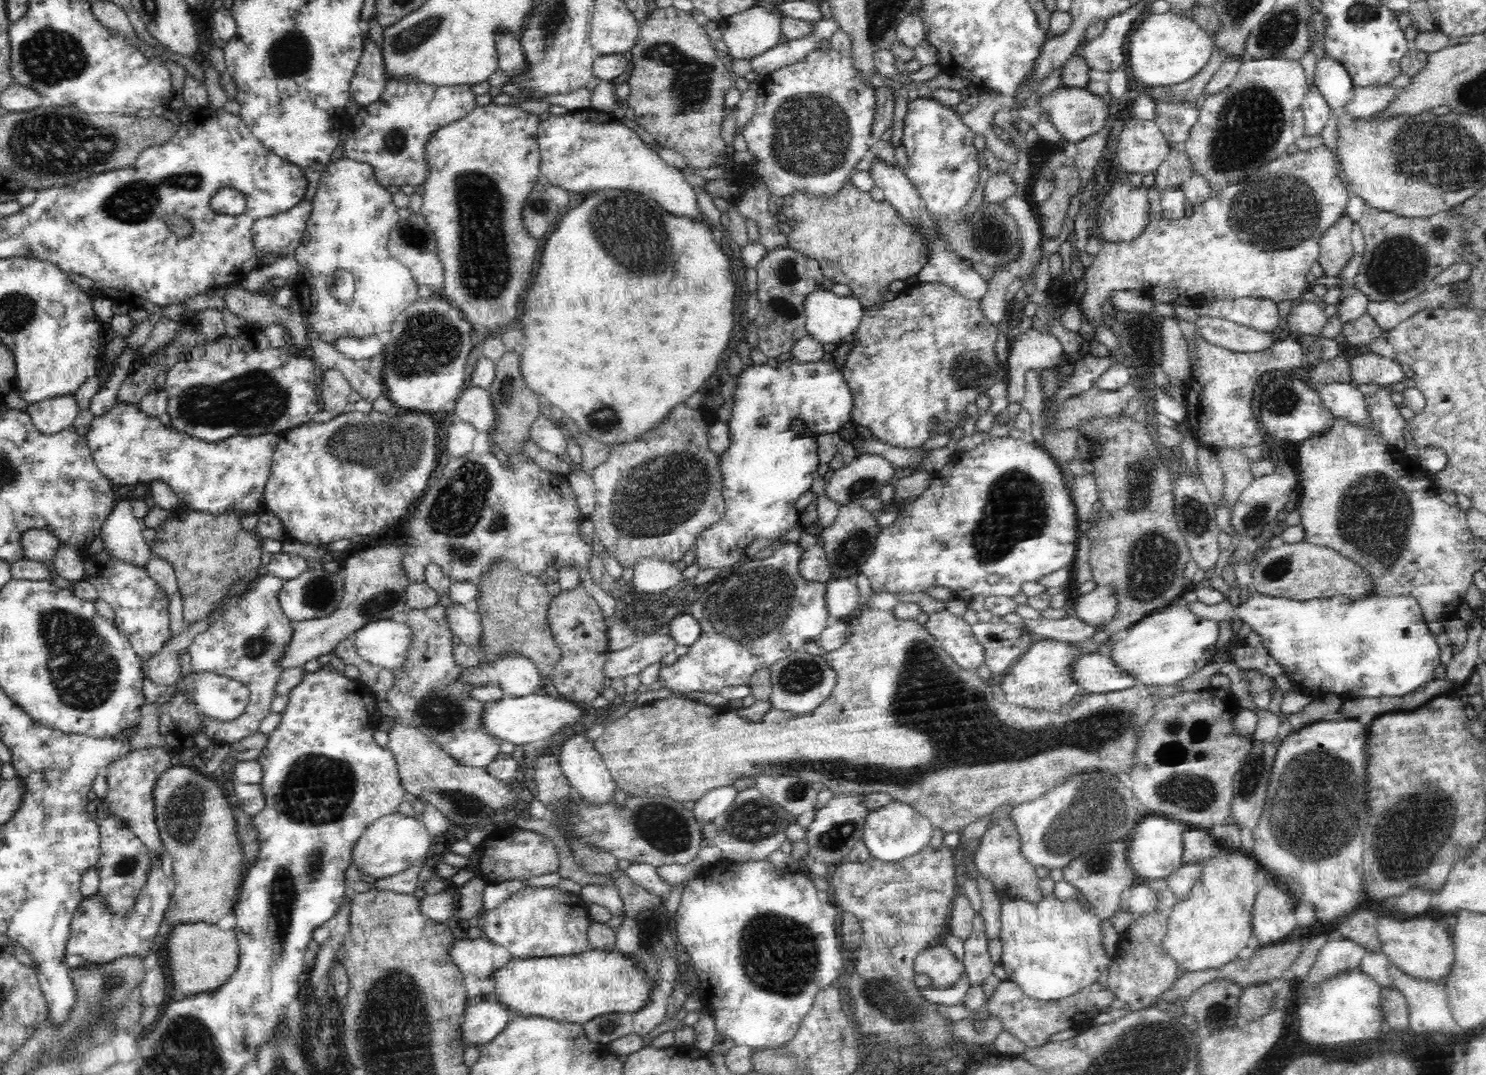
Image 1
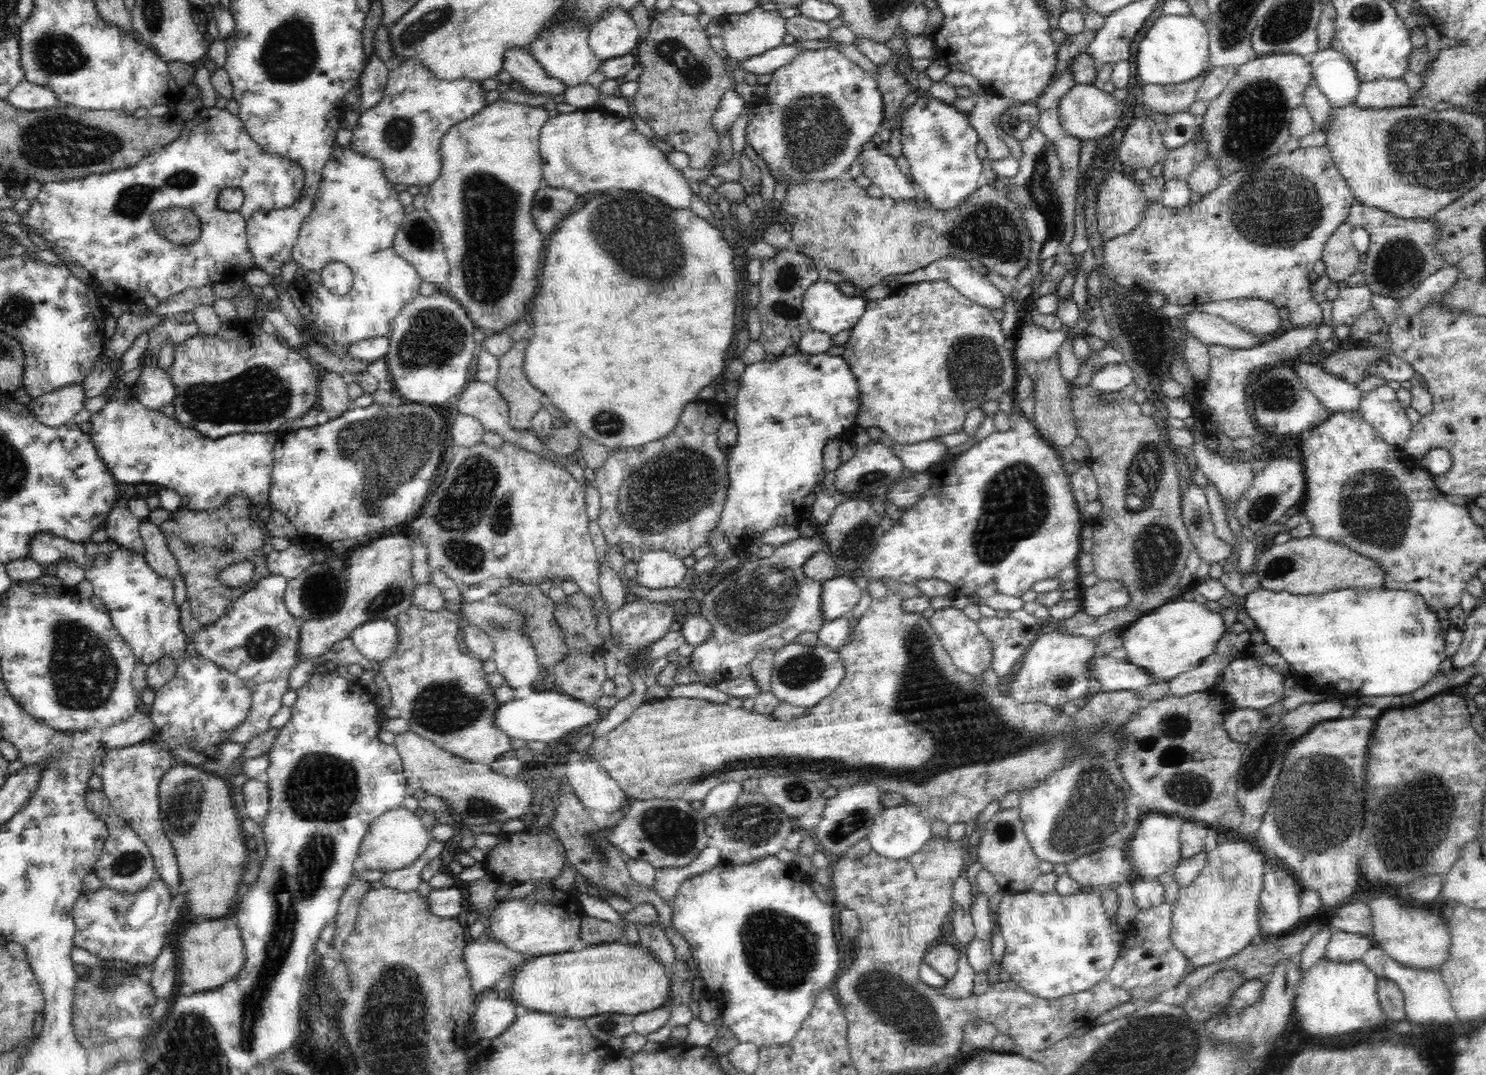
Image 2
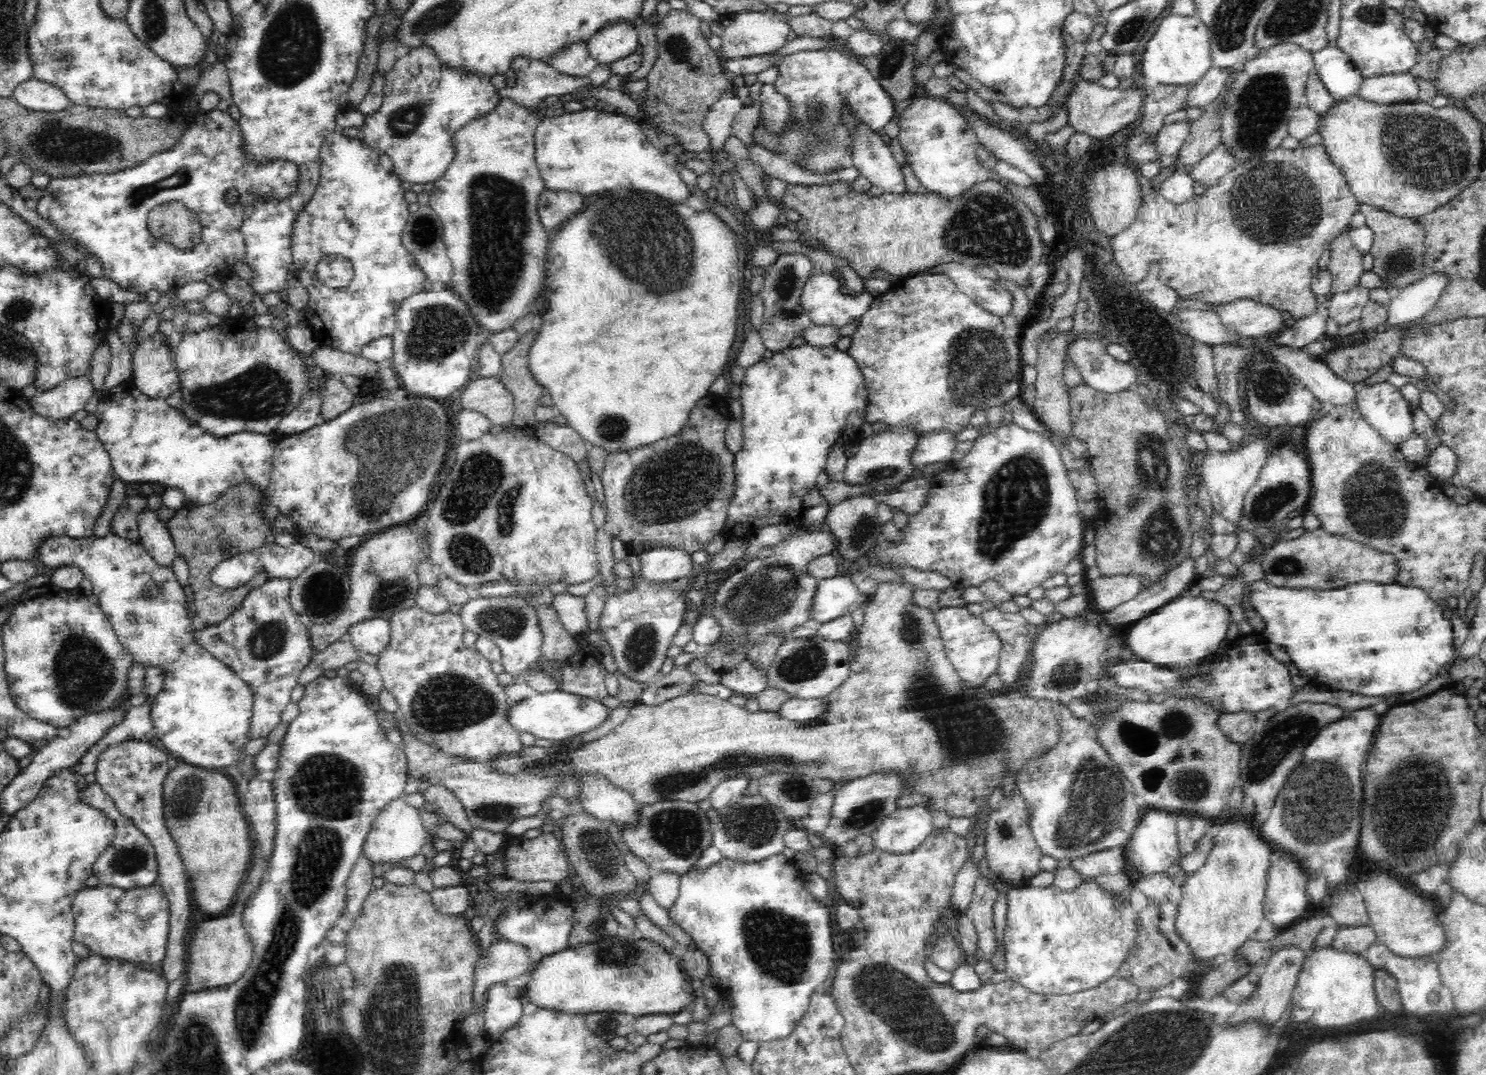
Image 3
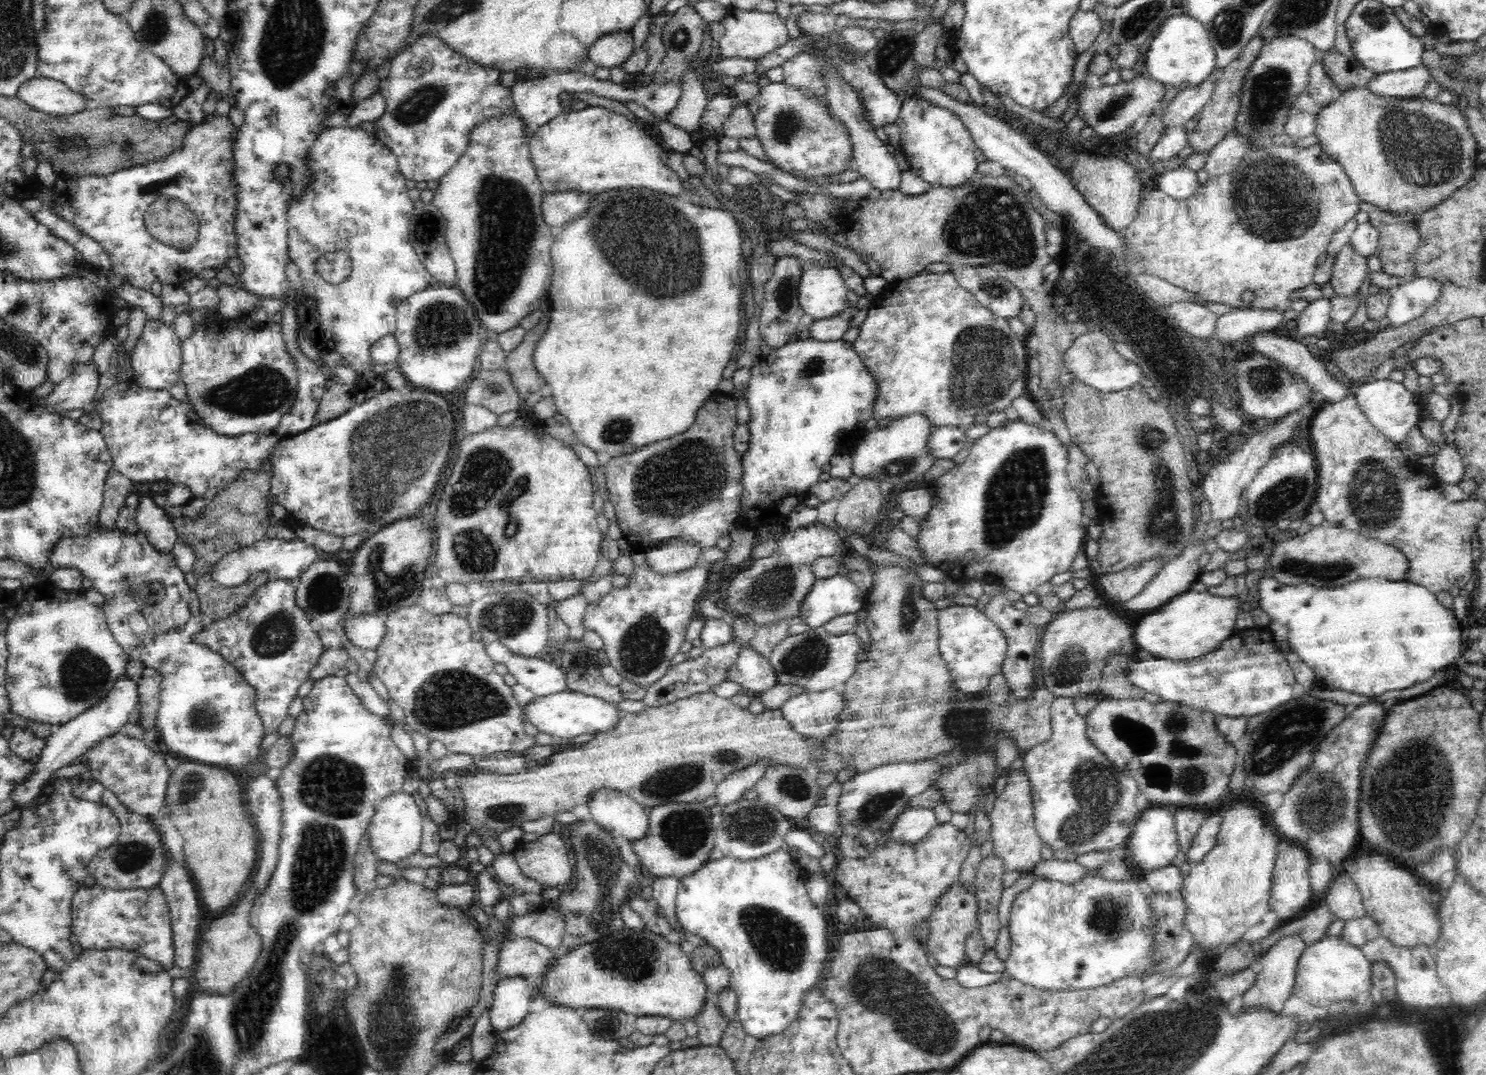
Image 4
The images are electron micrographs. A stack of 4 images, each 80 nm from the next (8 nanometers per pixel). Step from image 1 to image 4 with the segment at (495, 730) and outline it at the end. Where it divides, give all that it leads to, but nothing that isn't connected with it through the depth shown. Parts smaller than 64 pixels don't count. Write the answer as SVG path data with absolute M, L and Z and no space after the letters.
M557 692L550 696L538 697L538 700L530 701L524 707L524 721L526 724L532 724L540 732L546 732L558 741L562 738L574 738L580 734L594 734L594 732L601 732L604 730L613 729L620 723L620 716L618 716L618 709L616 703L602 700L598 696L588 696L586 693Z

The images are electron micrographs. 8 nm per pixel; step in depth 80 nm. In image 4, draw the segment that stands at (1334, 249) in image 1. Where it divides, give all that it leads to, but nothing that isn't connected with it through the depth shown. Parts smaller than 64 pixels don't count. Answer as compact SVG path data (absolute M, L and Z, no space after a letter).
M1350 243L1343 245L1334 259L1331 282L1338 296L1357 296L1364 278L1370 273L1366 265L1366 257L1360 256Z

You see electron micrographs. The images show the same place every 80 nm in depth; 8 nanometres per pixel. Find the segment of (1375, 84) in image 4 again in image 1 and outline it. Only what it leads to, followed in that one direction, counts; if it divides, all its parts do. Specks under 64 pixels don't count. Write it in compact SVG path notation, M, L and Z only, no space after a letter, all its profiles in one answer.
M1389 84L1380 86L1358 86L1353 90L1350 102L1343 108L1343 112L1348 112L1354 117L1372 116L1380 113L1402 90L1400 87L1392 87Z

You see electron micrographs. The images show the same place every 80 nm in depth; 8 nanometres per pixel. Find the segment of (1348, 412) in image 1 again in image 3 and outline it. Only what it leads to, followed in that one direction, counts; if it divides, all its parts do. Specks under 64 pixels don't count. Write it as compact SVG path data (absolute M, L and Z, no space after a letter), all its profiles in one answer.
M1273 346L1270 354L1272 359L1286 366L1310 390L1326 412L1336 405L1356 402L1357 385L1334 374L1322 358L1312 360L1301 348L1289 346Z

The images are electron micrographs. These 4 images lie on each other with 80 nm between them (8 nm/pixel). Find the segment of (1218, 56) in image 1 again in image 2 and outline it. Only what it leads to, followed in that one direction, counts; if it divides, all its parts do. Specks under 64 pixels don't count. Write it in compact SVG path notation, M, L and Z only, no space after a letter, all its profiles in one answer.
M1208 70L1192 80L1180 84L1145 84L1143 88L1143 103L1156 114L1171 115L1186 111L1196 101L1196 92L1204 82Z

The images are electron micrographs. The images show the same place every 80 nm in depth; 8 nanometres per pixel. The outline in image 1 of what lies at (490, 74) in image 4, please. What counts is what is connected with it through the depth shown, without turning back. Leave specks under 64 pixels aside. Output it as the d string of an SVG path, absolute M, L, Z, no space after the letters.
M412 75L391 77L385 84L380 98L350 118L349 124L347 124L349 132L343 138L343 156L352 157L358 161L368 161L377 170L378 182L386 187L401 187L404 184L415 187L424 183L431 175L430 167L428 167L428 151L426 151L428 142L442 127L464 118L470 108L476 107L476 95L472 94L471 87L470 84L429 84L426 81L418 81Z

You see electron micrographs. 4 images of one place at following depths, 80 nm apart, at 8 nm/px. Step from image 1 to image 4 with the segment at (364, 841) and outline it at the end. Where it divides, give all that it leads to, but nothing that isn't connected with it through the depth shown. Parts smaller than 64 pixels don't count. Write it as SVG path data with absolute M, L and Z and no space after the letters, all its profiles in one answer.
M402 789L384 796L376 804L376 812L369 823L367 832L370 848L378 860L384 863L397 863L403 858L410 857L418 852L420 842L422 842L422 816L420 809L414 801L412 794L406 793Z

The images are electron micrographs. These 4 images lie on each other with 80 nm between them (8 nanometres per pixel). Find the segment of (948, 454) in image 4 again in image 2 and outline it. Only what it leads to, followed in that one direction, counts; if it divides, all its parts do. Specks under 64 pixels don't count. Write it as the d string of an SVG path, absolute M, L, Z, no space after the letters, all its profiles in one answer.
M936 439L926 440L917 444L892 444L894 455L911 472L924 472L932 463L940 461L949 453L948 448Z

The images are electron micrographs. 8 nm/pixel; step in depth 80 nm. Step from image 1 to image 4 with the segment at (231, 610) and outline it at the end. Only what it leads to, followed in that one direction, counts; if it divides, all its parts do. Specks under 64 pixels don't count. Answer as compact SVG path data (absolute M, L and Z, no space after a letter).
M269 579L250 594L242 610L212 621L194 636L198 644L205 644L222 654L257 690L255 707L264 724L265 734L274 732L286 720L298 687L308 679L309 672L325 652L318 627L305 609L297 604L295 584L290 579Z

